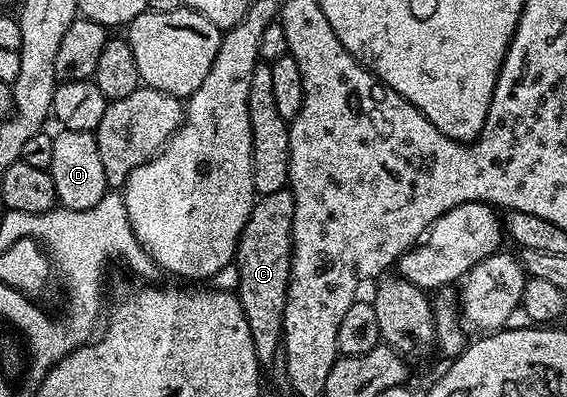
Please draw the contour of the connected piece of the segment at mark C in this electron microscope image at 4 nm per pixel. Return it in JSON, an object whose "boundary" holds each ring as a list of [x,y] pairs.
{"boundary":[[[289,188],[276,191],[272,195],[261,195],[254,202],[254,209],[244,223],[244,231],[238,240],[236,264],[238,267],[238,288],[236,296],[244,315],[248,319],[248,327],[252,331],[252,343],[256,347],[256,359],[259,366],[266,367],[274,361],[274,355],[280,351],[282,341],[282,316],[288,295],[290,282],[290,258],[294,255],[294,244],[290,242],[292,231],[292,215],[294,214],[294,196]]]}

